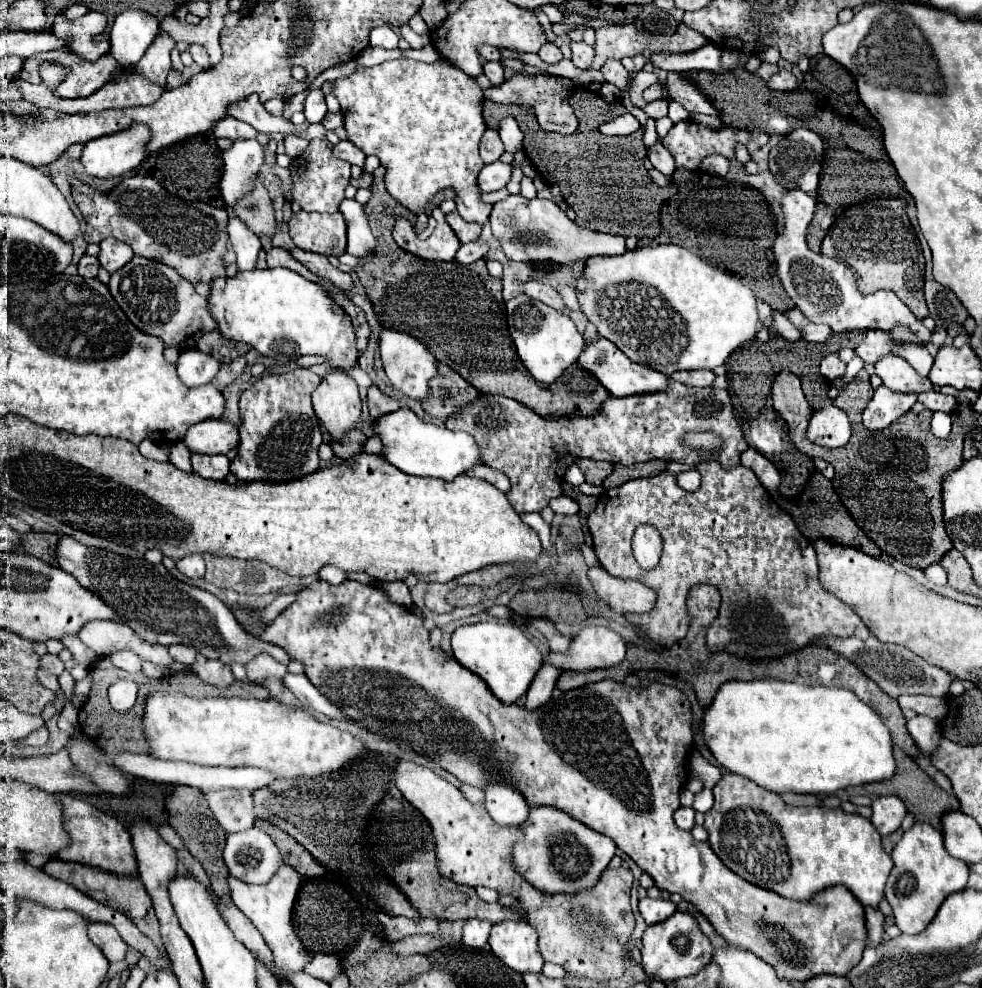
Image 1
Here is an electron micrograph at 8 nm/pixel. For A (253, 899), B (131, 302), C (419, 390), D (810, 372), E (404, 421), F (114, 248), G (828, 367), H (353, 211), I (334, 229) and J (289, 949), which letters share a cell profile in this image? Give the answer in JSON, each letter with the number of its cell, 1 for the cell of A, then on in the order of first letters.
{"A":1,"B":2,"C":3,"D":4,"E":5,"F":6,"G":7,"H":8,"I":9,"J":1}

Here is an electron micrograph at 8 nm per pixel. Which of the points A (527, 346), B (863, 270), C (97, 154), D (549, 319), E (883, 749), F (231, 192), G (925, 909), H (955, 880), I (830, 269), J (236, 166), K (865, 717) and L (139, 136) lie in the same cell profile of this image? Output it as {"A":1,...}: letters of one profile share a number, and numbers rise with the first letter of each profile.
{"A":1,"B":2,"C":3,"D":1,"E":4,"F":5,"G":6,"H":6,"I":7,"J":5,"K":4,"L":3}

